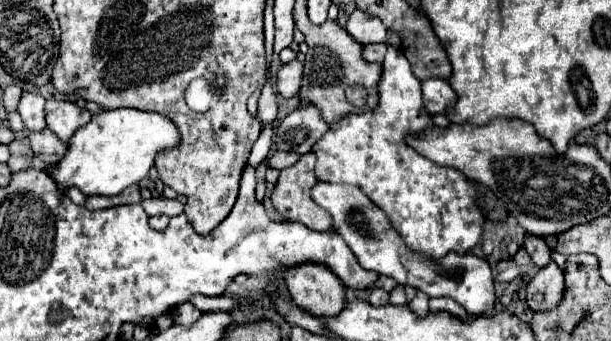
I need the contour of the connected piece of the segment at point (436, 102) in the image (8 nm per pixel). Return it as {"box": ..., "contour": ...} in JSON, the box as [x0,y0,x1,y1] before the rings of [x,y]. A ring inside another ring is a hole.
{"box":[423,78,457,114],"contour":[[[431,78],[423,82],[423,102],[429,114],[447,114],[457,104],[457,94],[449,82]]]}

